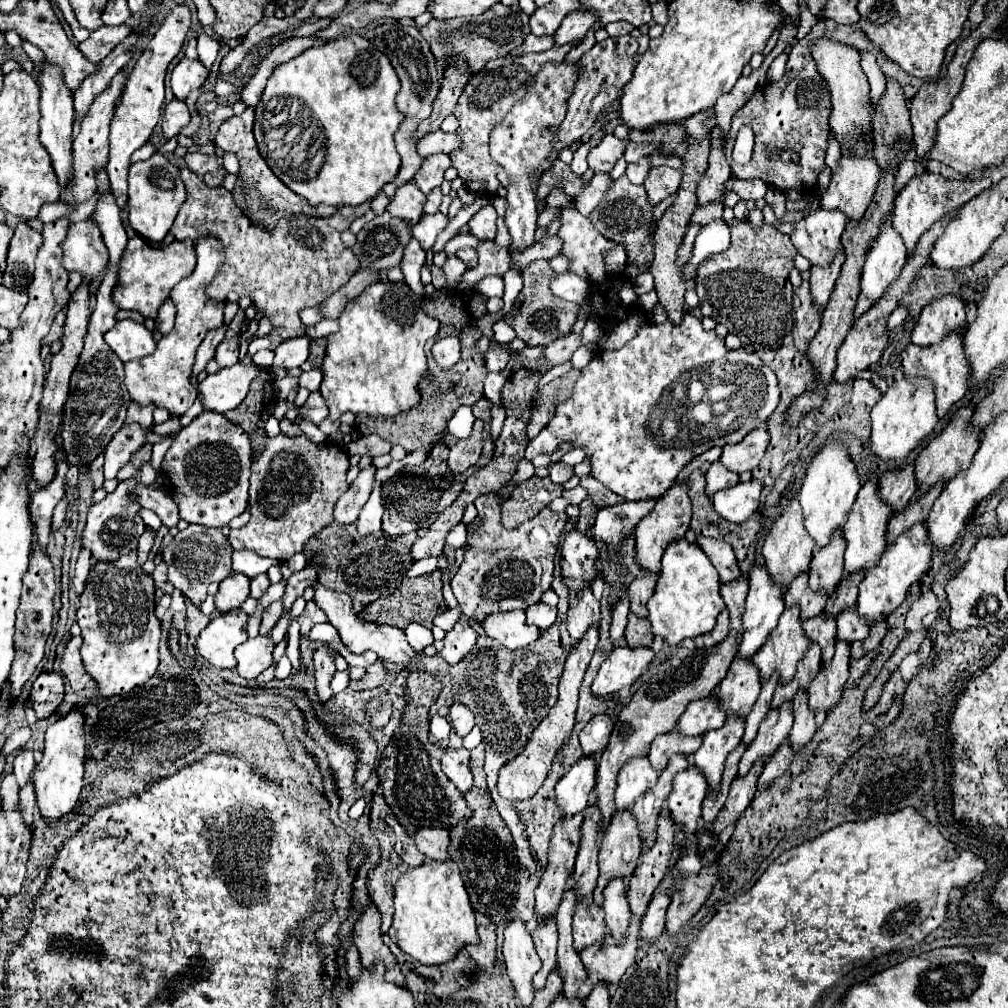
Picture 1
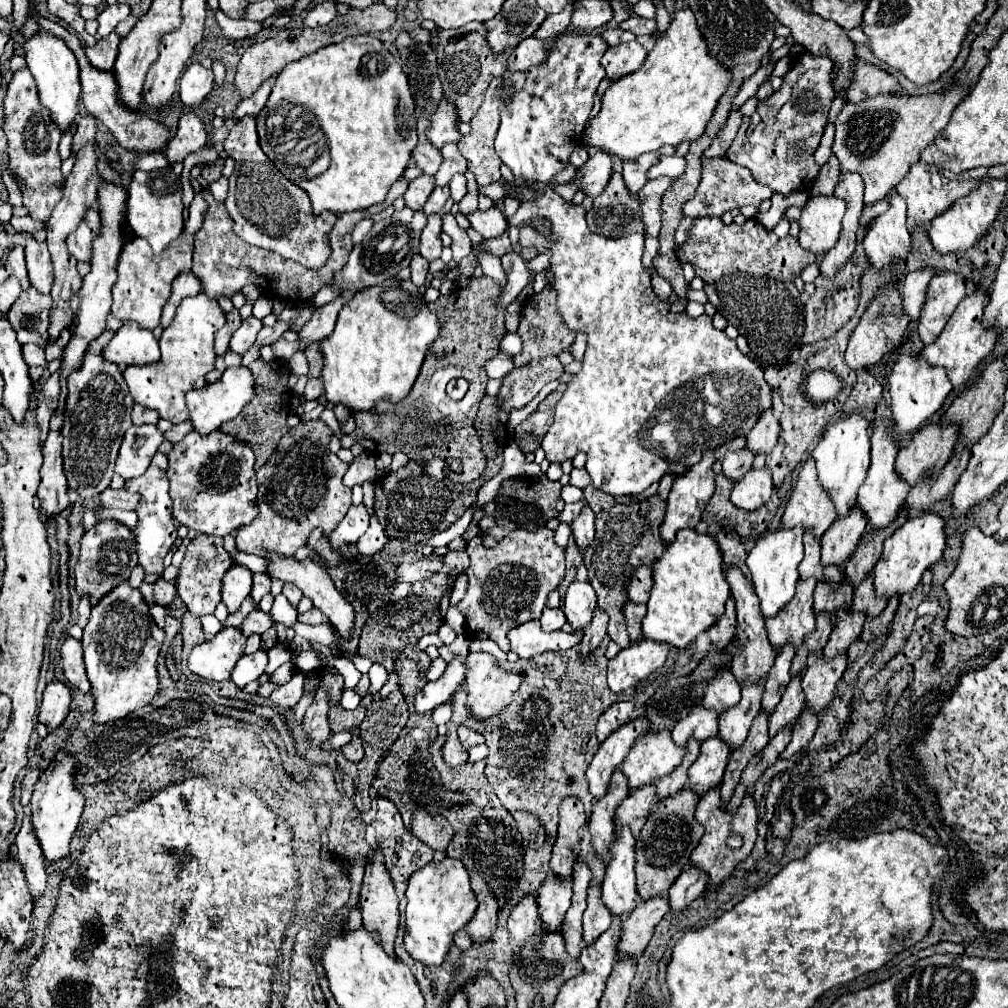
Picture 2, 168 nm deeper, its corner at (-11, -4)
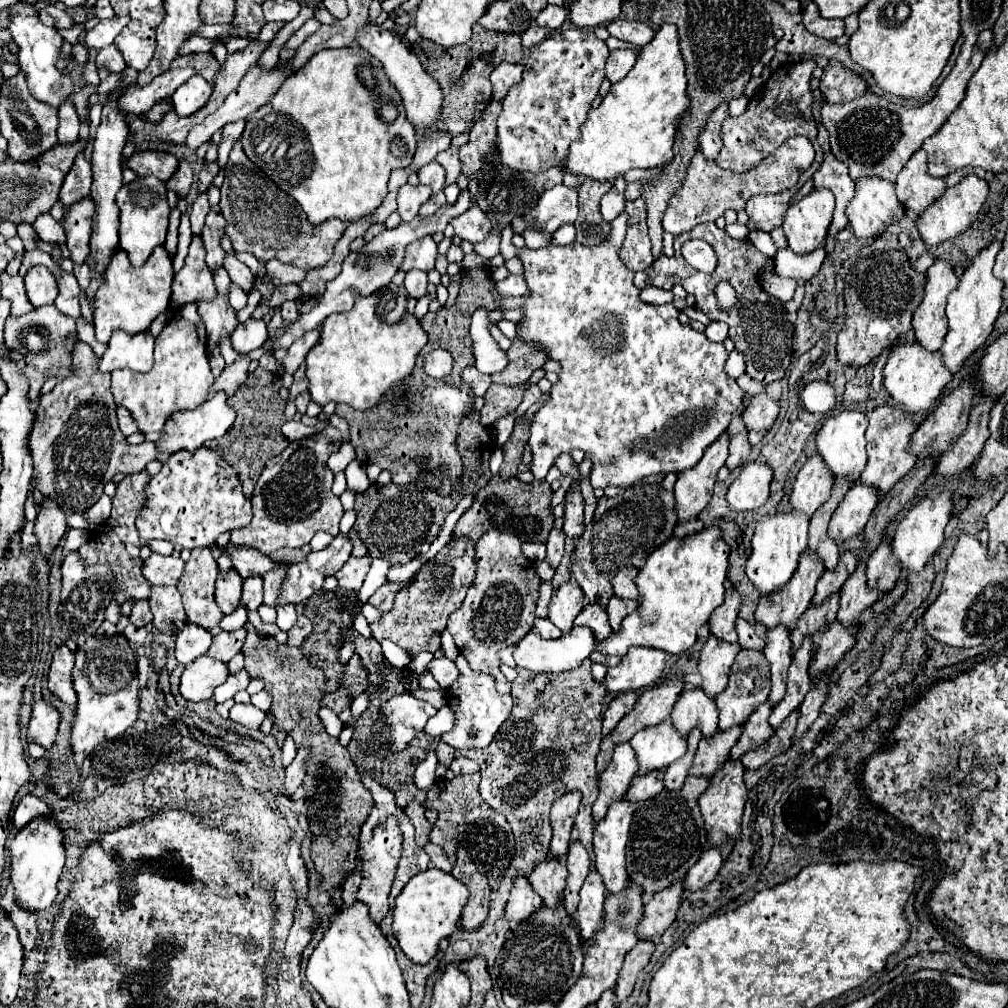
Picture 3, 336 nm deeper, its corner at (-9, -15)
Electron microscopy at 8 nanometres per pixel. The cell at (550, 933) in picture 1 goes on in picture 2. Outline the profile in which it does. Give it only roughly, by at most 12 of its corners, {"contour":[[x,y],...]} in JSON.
{"contour":[[549,876],[537,904],[545,932],[559,932],[571,880]]}

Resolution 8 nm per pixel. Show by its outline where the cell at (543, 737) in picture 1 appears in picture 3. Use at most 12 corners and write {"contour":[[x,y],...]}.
{"contour":[[589,603],[575,617],[575,625],[591,627],[599,639],[613,631],[607,611]]}

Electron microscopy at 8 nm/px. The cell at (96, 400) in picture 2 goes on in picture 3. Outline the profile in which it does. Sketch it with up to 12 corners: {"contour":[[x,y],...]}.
{"contour":[[77,341],[39,395],[33,503],[85,515],[115,473],[159,451],[117,427],[111,375]]}

